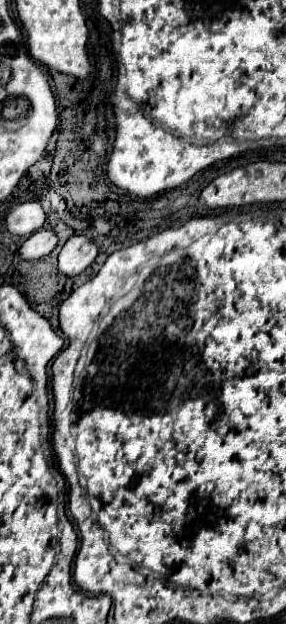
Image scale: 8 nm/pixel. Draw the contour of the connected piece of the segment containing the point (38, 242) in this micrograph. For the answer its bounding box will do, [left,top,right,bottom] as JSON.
[20,227,58,261]

